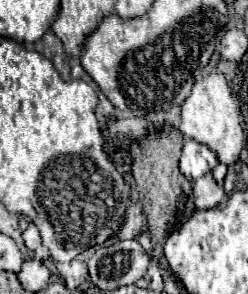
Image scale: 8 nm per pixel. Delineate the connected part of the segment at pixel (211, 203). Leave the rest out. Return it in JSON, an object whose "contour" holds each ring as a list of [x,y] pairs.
{"contour":[[[204,175],[192,183],[194,189],[194,204],[196,209],[210,209],[216,207],[224,197],[224,189],[212,179],[212,175]]]}

